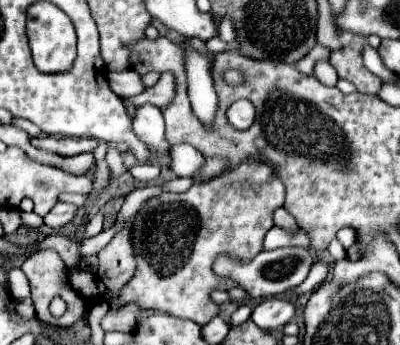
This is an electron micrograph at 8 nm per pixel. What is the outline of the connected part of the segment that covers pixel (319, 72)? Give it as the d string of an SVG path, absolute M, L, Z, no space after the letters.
M316 61L314 77L320 79L324 85L336 85L336 81L338 81L338 75L328 61Z

